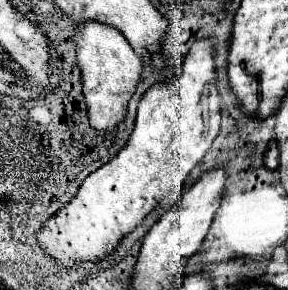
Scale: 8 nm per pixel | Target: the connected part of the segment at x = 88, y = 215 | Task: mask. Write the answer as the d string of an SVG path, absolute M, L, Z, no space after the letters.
M207 36L193 42L189 54L183 60L179 76L175 76L169 82L167 80L157 82L143 94L129 142L107 164L103 164L99 170L95 170L83 180L77 196L67 204L67 208L63 208L51 220L45 222L45 226L37 232L41 248L63 266L73 266L79 260L81 262L97 260L103 254L113 252L121 242L121 238L129 234L133 228L137 228L141 220L159 204L159 200L171 192L173 186L185 184L193 166L211 148L211 142L219 132L219 124L221 124L221 94L217 88L215 40Z

